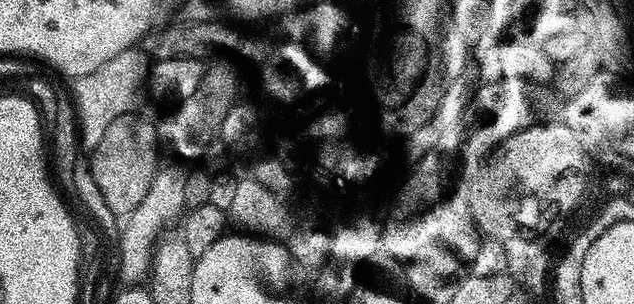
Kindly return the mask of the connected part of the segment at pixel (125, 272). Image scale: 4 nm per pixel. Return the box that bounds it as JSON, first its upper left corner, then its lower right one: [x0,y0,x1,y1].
[118,161,187,287]

